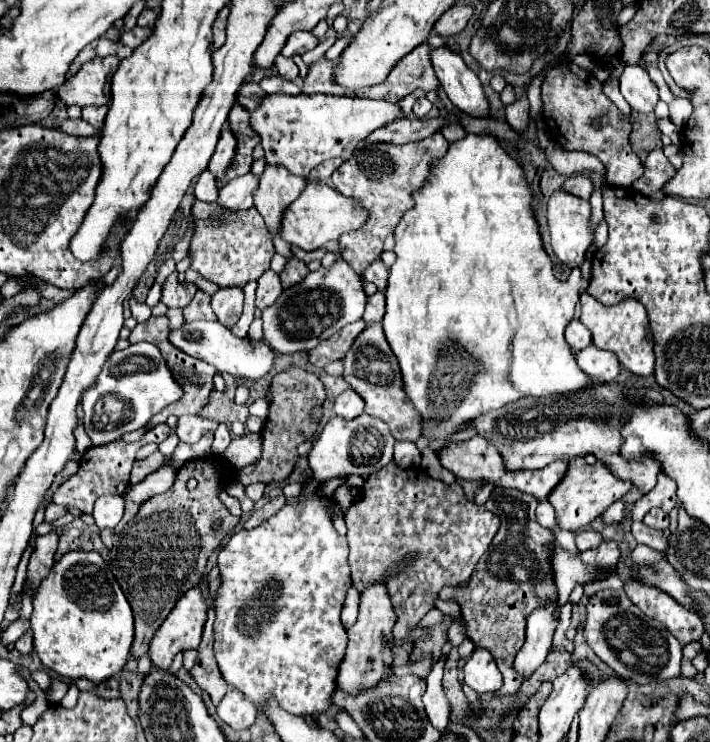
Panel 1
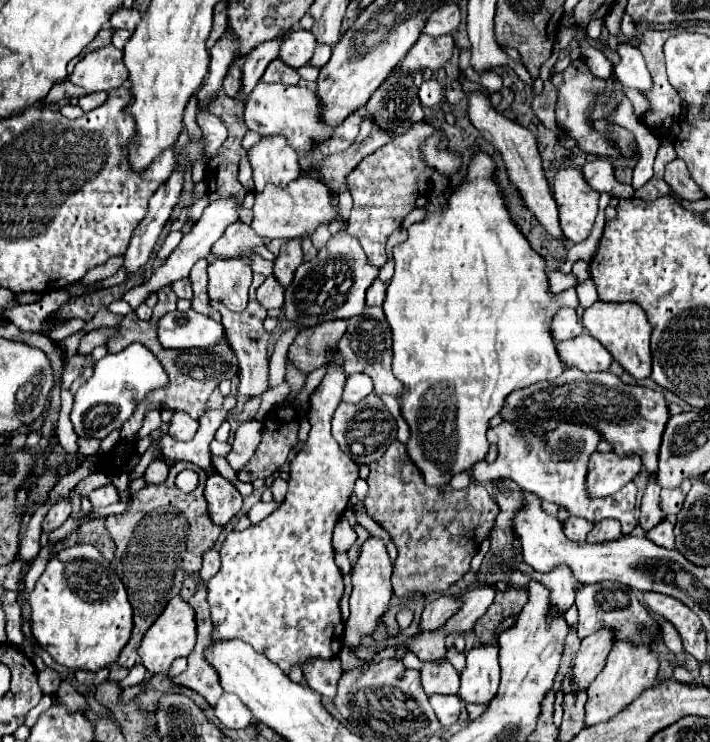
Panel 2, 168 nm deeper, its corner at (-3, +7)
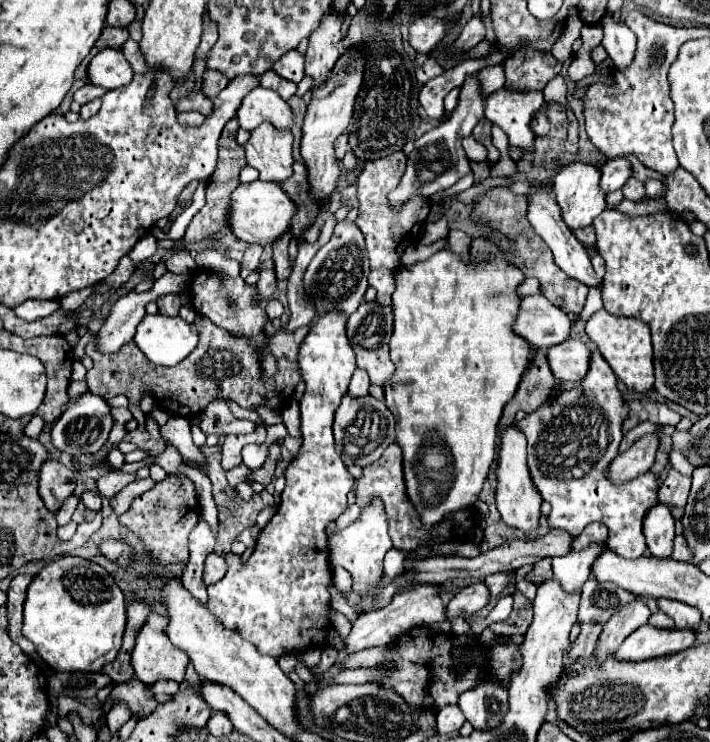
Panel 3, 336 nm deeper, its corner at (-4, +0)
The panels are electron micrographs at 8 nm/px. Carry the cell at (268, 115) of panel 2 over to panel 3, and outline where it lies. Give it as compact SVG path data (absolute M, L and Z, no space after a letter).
M256 87L252 89L238 107L238 123L242 129L252 131L258 123L274 123L274 127L292 127L292 109L290 105L270 89Z

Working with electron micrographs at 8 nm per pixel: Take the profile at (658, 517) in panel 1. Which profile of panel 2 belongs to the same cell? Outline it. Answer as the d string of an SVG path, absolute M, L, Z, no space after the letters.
M679 488L675 490L661 490L661 510L665 516L671 516L671 514L679 514L681 506L683 506L683 492Z

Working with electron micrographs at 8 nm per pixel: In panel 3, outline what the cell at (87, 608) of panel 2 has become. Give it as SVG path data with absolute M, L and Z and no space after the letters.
M64 555L46 563L28 585L24 603L24 625L22 635L34 643L38 655L56 671L102 671L106 663L112 663L122 645L122 631L126 627L126 601L108 575L108 571L82 557Z

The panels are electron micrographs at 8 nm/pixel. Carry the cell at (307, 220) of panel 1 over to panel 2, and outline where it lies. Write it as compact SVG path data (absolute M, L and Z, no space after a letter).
M301 174L297 180L293 180L287 188L265 188L263 192L255 194L255 206L253 206L253 222L251 228L263 236L263 238L301 238L311 236L321 224L331 224L337 220L337 206L333 194L327 190L327 186L307 174Z

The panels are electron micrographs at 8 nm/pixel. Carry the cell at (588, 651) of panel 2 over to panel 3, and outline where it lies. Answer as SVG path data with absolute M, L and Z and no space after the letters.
M636 597L634 601L626 603L604 625L604 631L596 643L596 657L602 661L602 659L606 659L608 653L614 653L632 631L636 631L640 625L648 623L650 615L652 613L642 597Z

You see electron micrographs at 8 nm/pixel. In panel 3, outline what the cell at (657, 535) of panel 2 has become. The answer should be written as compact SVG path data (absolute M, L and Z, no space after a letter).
M676 537L674 539L674 553L672 553L672 557L676 561L688 561L688 563L692 563L694 551L688 547L688 543L686 543L684 537Z

